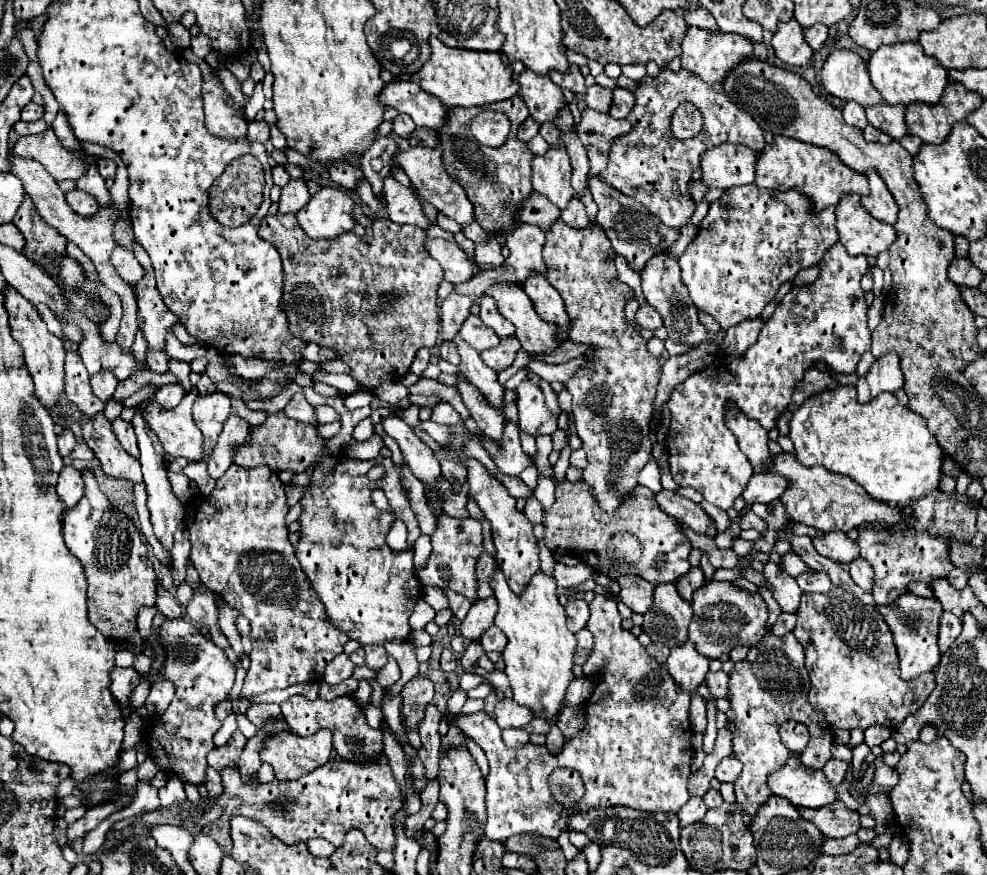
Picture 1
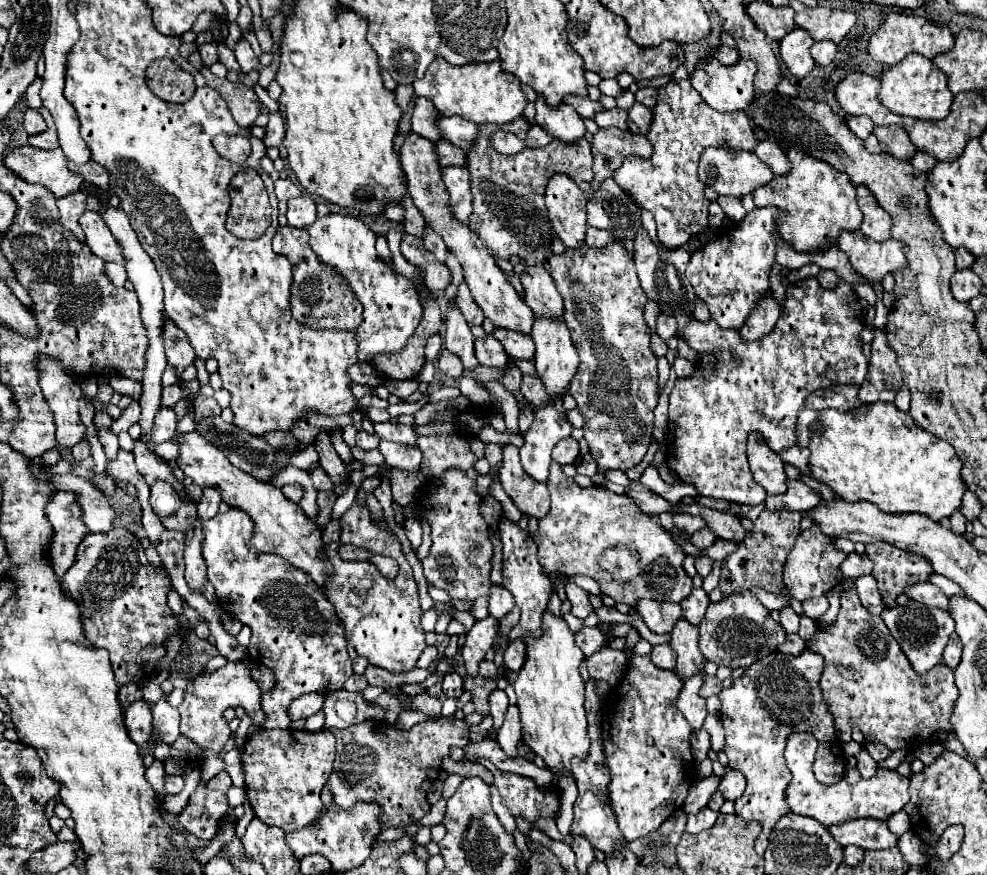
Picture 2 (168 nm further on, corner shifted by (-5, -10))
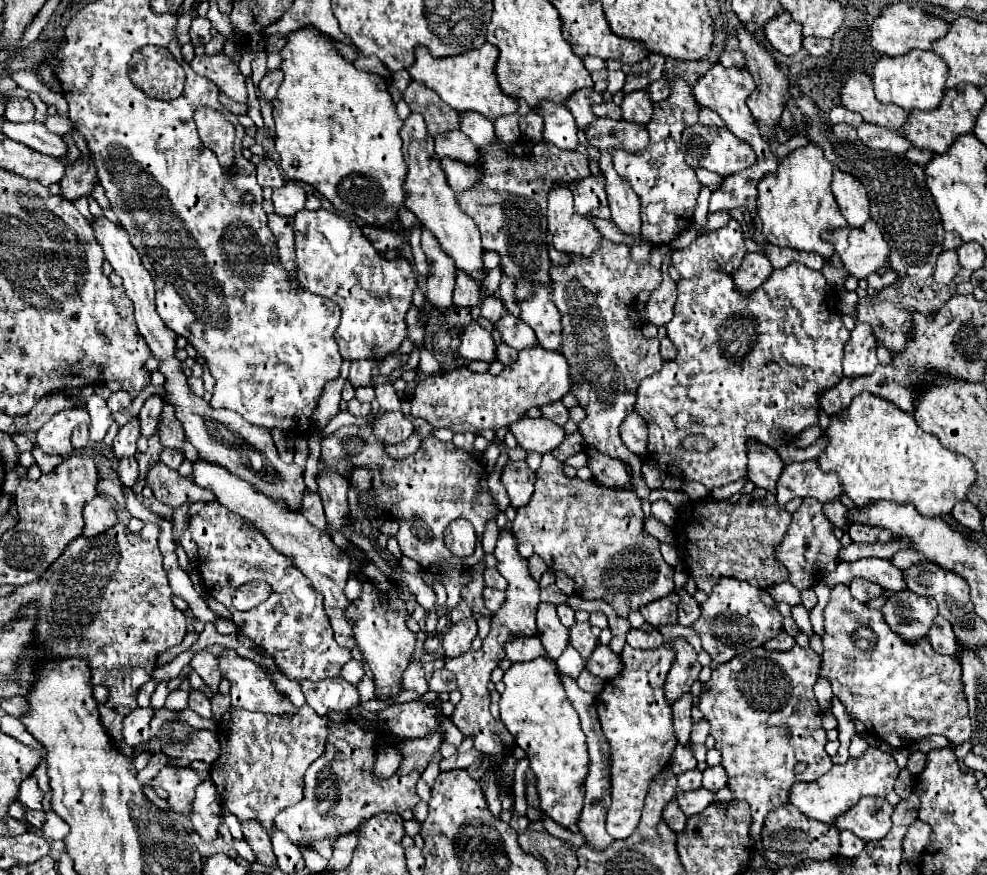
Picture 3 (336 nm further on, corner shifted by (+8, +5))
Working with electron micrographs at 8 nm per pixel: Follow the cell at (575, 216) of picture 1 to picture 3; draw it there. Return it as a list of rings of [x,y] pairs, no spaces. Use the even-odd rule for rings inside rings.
[[[590,216],[590,222],[598,228],[598,232],[602,232],[602,236],[604,236],[606,240],[632,244],[632,238],[626,236],[626,234],[622,234],[622,232],[616,228],[616,224],[614,224],[612,220],[602,220],[602,218],[594,218],[594,216]]]

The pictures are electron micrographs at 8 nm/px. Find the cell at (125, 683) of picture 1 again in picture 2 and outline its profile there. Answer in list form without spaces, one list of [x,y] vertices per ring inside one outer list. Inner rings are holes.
[[[139,699],[125,711],[125,727],[127,733],[131,735],[133,743],[137,743],[141,749],[149,747],[151,735],[153,735],[153,717],[149,705]]]

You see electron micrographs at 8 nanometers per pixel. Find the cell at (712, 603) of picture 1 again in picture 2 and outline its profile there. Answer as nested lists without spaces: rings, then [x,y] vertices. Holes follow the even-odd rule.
[[[735,591],[729,597],[721,599],[719,603],[711,603],[699,631],[701,631],[699,649],[703,657],[717,665],[725,665],[725,667],[731,665],[731,669],[737,667],[747,669],[759,657],[777,651],[777,647],[787,637],[785,629],[771,619],[769,611],[761,605],[761,601],[751,591]]]

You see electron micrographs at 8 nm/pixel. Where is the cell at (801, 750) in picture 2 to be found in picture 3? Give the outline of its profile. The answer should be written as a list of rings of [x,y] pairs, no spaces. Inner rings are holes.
[[[868,748],[860,758],[850,758],[842,766],[832,766],[832,770],[820,776],[816,782],[794,784],[794,788],[790,788],[788,800],[802,814],[824,824],[834,824],[834,818],[852,808],[862,796],[888,796],[888,792],[892,792],[894,788],[898,774],[900,768],[888,752],[882,752],[880,748]]]

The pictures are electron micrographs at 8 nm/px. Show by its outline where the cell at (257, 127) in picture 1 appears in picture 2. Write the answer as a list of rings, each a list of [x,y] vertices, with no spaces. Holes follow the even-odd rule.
[[[271,113],[269,125],[267,125],[267,135],[265,135],[263,143],[267,147],[279,147],[283,141],[283,131],[285,131],[285,123],[283,123],[281,113]]]

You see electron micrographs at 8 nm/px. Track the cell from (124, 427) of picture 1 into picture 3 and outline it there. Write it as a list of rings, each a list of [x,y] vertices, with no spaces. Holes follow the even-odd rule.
[[[160,460],[150,466],[146,474],[146,486],[150,486],[154,496],[168,506],[178,506],[184,502],[198,502],[198,500],[204,500],[204,502],[214,500],[212,492],[198,488],[188,478],[180,476],[176,470],[168,468]]]

